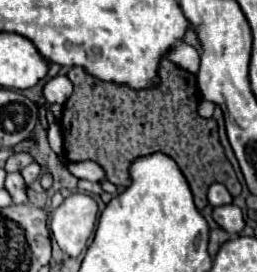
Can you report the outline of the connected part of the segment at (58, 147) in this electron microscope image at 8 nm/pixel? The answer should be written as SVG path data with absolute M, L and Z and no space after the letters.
M47 119L47 122L49 127L47 133L49 145L56 154L61 154L64 151L62 129L60 128L60 125L55 122L55 119Z

